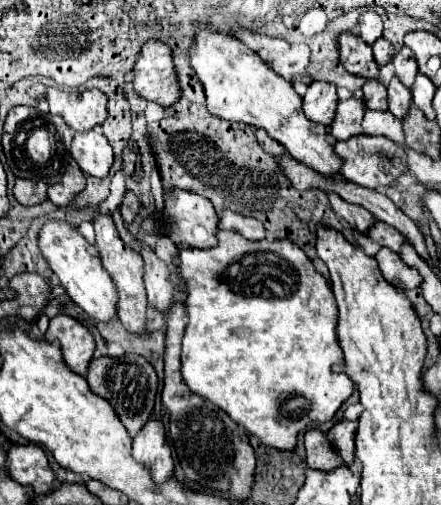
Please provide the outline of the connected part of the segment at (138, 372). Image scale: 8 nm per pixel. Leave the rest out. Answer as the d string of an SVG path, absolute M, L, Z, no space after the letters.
M124 354L120 358L112 358L112 356L94 358L90 362L86 380L88 380L92 392L96 392L98 396L102 396L104 400L108 400L112 404L114 412L120 416L120 420L126 426L126 430L130 432L130 436L136 436L138 428L142 428L146 424L146 420L150 418L150 412L152 412L154 400L156 400L156 392L158 392L156 372L146 362L146 358L142 358L138 354Z

